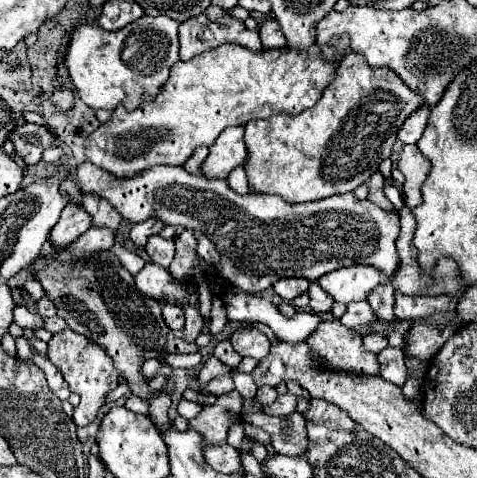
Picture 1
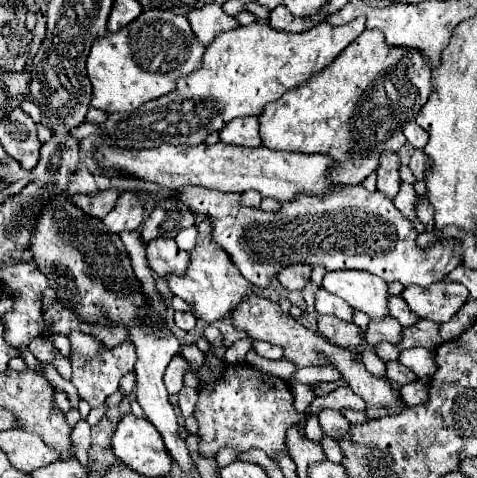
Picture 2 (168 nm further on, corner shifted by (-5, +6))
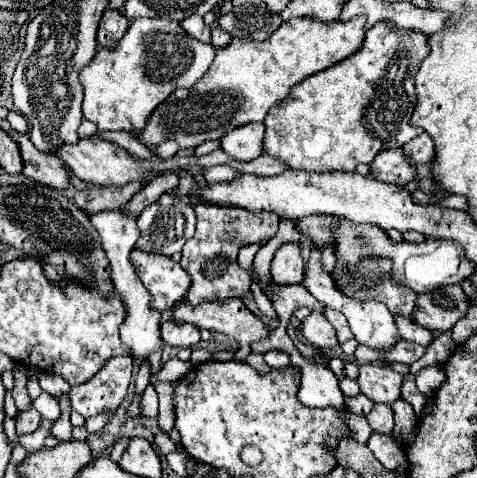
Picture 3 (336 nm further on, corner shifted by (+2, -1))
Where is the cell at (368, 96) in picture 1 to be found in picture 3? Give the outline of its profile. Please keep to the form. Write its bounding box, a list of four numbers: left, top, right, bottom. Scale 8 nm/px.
[263,24,429,172]

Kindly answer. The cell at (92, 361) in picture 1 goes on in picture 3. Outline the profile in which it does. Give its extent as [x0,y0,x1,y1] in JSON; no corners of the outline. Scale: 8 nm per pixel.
[69,356,131,418]

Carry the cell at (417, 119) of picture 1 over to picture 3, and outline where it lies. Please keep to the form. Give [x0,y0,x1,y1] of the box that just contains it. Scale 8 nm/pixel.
[403,134,433,164]

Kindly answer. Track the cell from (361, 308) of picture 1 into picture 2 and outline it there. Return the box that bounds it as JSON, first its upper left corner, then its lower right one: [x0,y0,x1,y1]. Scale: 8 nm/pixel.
[366,317,402,347]

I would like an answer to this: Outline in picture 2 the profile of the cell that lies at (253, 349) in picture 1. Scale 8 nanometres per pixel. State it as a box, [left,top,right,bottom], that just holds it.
[254,341,284,359]

